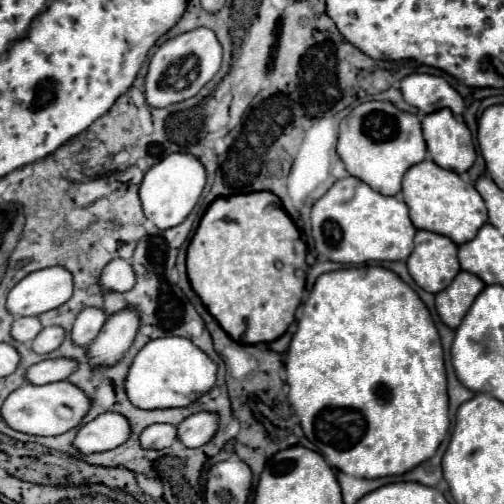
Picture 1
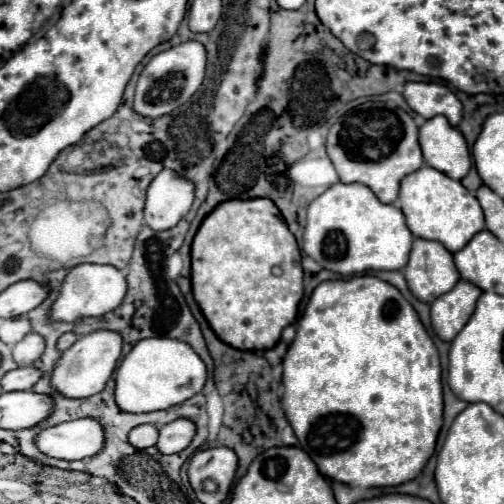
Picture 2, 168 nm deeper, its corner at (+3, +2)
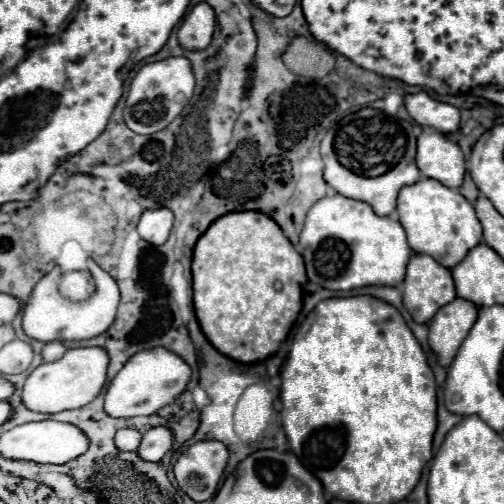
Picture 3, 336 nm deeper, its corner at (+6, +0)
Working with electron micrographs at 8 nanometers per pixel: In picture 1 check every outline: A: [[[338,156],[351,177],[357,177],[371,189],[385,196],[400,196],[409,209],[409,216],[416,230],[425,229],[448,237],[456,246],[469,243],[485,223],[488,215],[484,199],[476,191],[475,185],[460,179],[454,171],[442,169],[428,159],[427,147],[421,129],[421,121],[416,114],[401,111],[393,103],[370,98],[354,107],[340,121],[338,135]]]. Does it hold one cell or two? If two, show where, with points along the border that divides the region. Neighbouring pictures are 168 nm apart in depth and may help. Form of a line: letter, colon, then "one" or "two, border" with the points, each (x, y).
A: two, border (427, 159), (414, 164), (403, 175), (400, 183), (400, 195)

